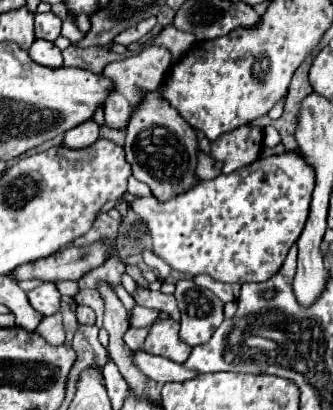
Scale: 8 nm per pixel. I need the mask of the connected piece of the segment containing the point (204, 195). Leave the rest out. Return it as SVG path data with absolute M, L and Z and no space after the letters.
M284 151L282 155L256 159L248 167L240 167L230 175L218 175L216 179L200 181L190 191L172 197L170 201L140 197L132 203L132 209L146 221L150 229L154 245L152 251L162 257L172 269L188 273L192 277L206 273L212 279L224 283L260 283L276 275L290 247L298 241L310 213L314 185L316 175L312 175L312 167L308 167L308 163L300 159L300 153Z

